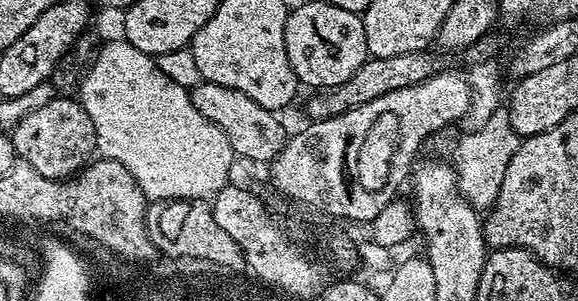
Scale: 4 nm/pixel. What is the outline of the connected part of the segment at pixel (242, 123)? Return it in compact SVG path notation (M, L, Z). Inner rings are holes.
M205 80L190 92L194 102L194 110L202 114L202 118L210 118L222 134L228 136L228 141L233 153L237 157L245 156L248 160L264 160L271 162L276 155L284 149L286 143L286 132L280 125L280 120L275 111L270 108L258 106L254 98L246 98L242 90L234 90L230 86L218 86L214 82Z

